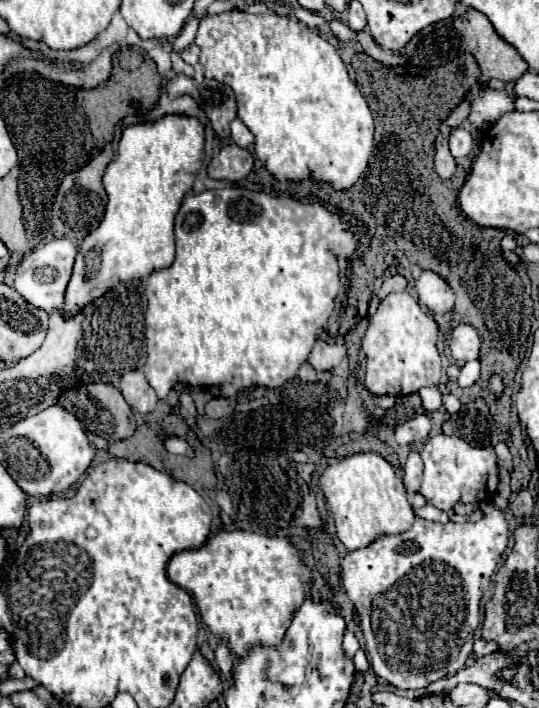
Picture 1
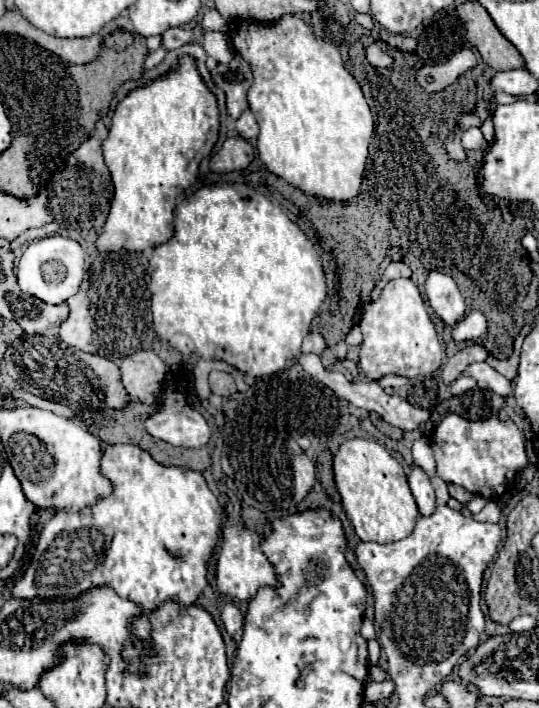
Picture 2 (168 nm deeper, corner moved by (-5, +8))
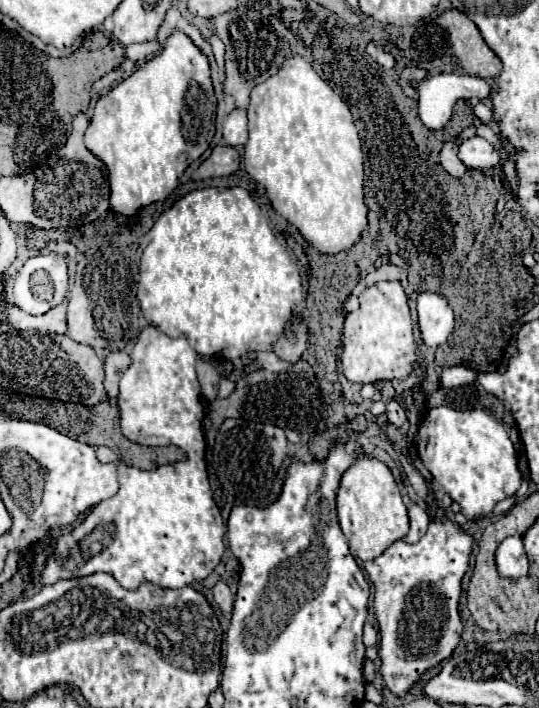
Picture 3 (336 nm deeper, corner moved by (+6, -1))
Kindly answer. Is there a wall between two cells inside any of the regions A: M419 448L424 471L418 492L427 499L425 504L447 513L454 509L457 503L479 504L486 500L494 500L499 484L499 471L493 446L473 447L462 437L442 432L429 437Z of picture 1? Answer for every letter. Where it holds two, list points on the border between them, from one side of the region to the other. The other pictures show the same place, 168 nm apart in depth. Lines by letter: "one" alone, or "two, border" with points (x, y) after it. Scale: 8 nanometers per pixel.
A: one

